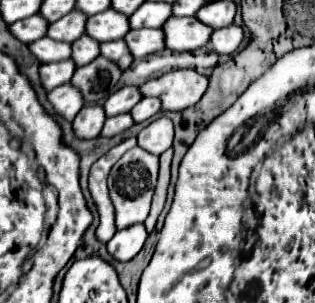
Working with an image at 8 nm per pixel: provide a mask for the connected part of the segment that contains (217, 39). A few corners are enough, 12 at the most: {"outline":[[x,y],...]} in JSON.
{"outline":[[238,25],[216,29],[210,49],[232,55],[244,39]]}

